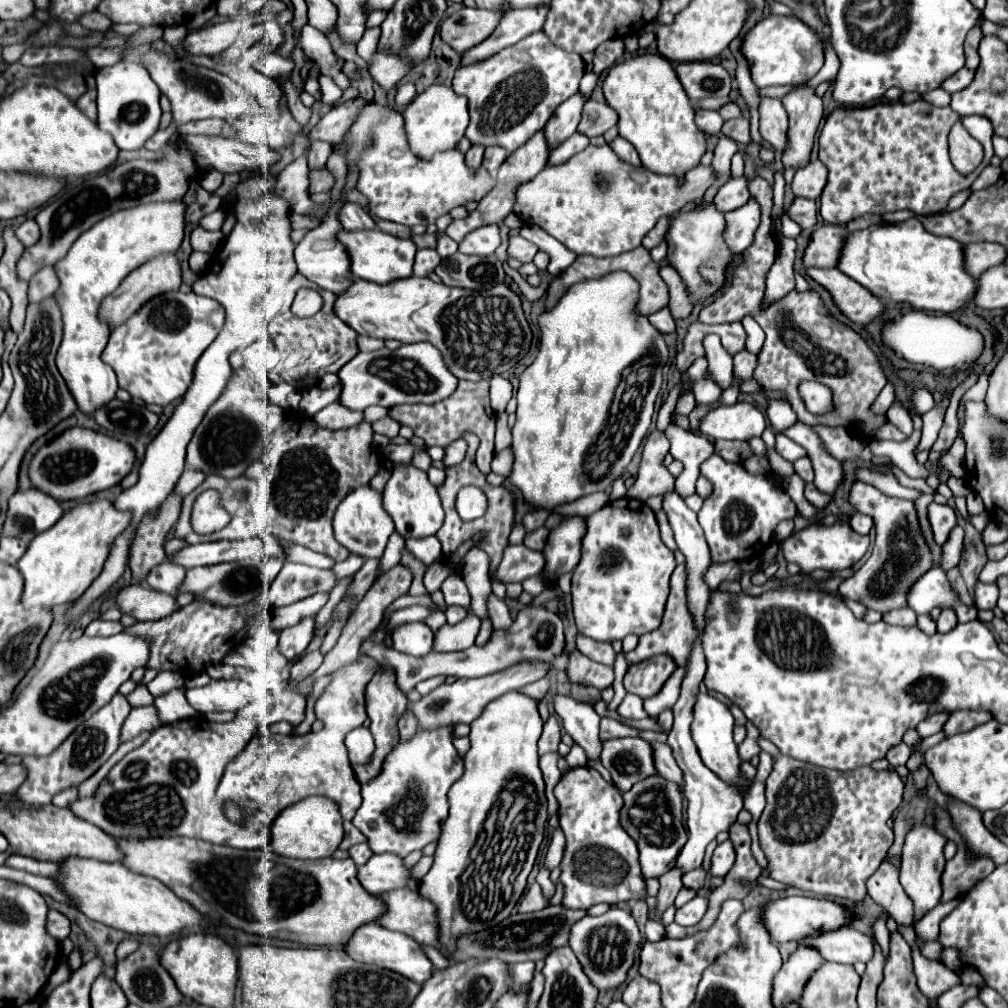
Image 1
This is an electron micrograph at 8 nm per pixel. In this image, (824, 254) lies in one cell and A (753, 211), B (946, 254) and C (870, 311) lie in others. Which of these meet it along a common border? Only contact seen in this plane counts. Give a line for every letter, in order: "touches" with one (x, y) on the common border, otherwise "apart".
A: apart
B: touches (840, 249)
C: touches (820, 267)

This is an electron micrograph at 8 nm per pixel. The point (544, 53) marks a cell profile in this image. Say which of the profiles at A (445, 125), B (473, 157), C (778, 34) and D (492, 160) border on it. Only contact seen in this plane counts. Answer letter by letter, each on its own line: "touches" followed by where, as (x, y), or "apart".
A: touches (467, 106)
B: touches (480, 144)
C: apart
D: touches (500, 146)

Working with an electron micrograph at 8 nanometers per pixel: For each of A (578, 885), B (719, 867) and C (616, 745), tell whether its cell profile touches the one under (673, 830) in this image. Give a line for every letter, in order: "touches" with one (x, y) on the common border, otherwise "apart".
A: touches (631, 837)
B: apart
C: touches (638, 780)

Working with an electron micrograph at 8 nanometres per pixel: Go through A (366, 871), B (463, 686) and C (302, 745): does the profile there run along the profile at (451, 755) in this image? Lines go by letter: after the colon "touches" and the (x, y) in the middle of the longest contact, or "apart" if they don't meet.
A: touches (389, 852)
B: touches (436, 727)
C: touches (361, 803)

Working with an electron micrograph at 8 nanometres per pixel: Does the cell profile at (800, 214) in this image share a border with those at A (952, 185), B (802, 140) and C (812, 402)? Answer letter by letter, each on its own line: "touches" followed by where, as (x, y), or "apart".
A: touches (818, 209)
B: apart
C: apart

